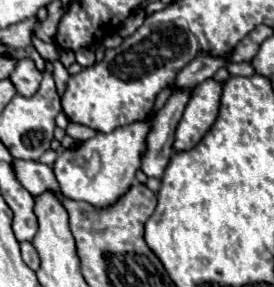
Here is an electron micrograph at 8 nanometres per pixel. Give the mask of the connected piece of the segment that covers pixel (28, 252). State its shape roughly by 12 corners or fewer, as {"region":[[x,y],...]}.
{"region":[[22,241],[22,259],[32,271],[40,265],[32,243]]}

